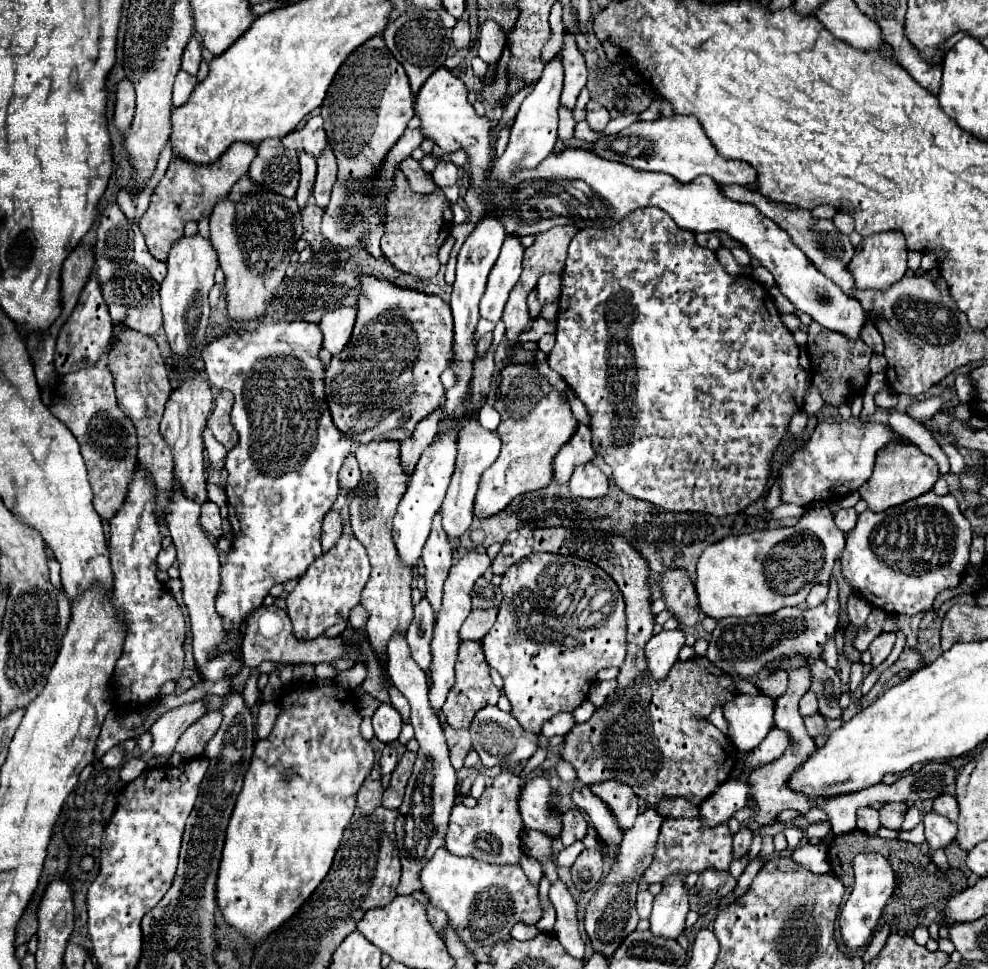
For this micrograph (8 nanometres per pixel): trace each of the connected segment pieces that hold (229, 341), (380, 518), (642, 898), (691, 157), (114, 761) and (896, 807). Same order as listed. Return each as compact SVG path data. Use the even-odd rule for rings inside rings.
M278 322L278 324L260 324L254 332L244 332L244 334L230 334L212 340L210 344L204 346L202 350L202 360L206 366L208 382L212 388L218 390L230 390L234 394L234 406L232 406L232 426L238 432L240 440L238 446L226 454L226 494L228 494L228 520L232 526L232 550L228 554L228 562L222 566L222 586L218 592L216 600L216 610L224 620L224 626L242 626L244 618L262 606L262 600L268 596L270 588L276 584L284 584L288 580L304 576L308 566L322 556L320 548L320 528L322 528L322 518L326 512L332 508L336 494L338 494L338 472L344 462L344 458L352 452L352 442L342 438L336 426L332 424L332 418L328 414L328 406L324 402L324 368L318 360L318 352L322 348L322 332L318 324L310 322Z
M370 442L370 444L358 444L354 450L360 472L362 472L362 484L356 490L354 498L350 500L350 524L356 540L366 548L366 554L370 558L372 574L364 586L360 604L368 610L368 622L366 622L366 636L370 640L370 646L380 662L382 668L382 682L384 688L388 688L390 704L404 716L410 718L410 706L408 700L392 686L388 670L386 670L386 644L388 640L400 632L404 634L408 630L408 624L412 622L412 602L410 602L410 582L412 572L410 568L404 568L400 564L396 546L392 540L392 516L396 514L396 504L400 504L400 496L404 496L406 488L406 474L400 466L400 444L398 442Z
M640 890L638 892L638 900L636 900L636 908L638 908L638 916L640 920L646 920L650 918L650 912L652 912L652 904L654 895L650 894L648 890Z
M670 116L670 118L658 118L652 122L634 122L628 128L622 130L622 134L612 134L612 136L602 136L596 142L592 142L592 154L612 160L612 162L622 162L628 164L630 168L640 168L646 172L664 172L674 176L680 182L694 180L702 174L714 178L718 184L728 186L728 184L752 184L756 182L756 170L750 164L744 164L742 160L728 160L722 158L716 148L712 148L710 140L706 138L700 122L692 116ZM622 140L626 144L632 144L636 148L626 148L620 150L616 142Z
M117 744L111 748L105 755L101 758L101 764L104 769L111 770L116 767L121 766L125 759L124 750L120 744Z
M892 802L892 804L882 804L880 806L880 822L884 828L892 828L892 830L900 830L904 816L906 816L908 806L904 802Z

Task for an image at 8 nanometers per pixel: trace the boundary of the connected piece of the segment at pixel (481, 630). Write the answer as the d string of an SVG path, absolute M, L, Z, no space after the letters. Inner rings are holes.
M472 610L460 628L460 640L482 640L496 622L496 610Z

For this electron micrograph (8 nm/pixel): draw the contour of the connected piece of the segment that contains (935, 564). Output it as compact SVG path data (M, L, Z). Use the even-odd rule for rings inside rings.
M928 492L884 512L864 510L858 524L846 534L846 548L840 556L842 576L852 592L888 614L930 612L940 592L960 584L970 542L972 526L960 512L956 498Z

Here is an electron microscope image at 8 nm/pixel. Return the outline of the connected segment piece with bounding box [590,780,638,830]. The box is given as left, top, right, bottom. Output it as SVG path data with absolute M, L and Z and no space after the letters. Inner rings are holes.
M604 780L600 784L592 784L590 790L616 814L624 830L634 824L638 816L638 798L634 796L632 788L628 788L628 784L620 784L618 780Z

